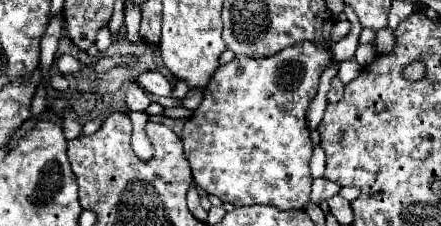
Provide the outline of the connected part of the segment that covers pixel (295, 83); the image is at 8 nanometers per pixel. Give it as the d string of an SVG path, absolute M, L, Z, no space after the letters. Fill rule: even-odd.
M349 22L335 24L331 36L323 44L299 42L273 56L235 56L229 64L217 68L215 76L203 92L203 102L185 122L181 140L183 150L189 160L195 184L207 194L221 198L223 202L239 206L271 204L279 210L299 210L305 208L311 194L311 170L309 160L313 144L309 138L309 126L305 122L305 112L309 102L317 94L319 76L329 66L329 50L349 32ZM299 52L303 54L303 70L299 70Z

